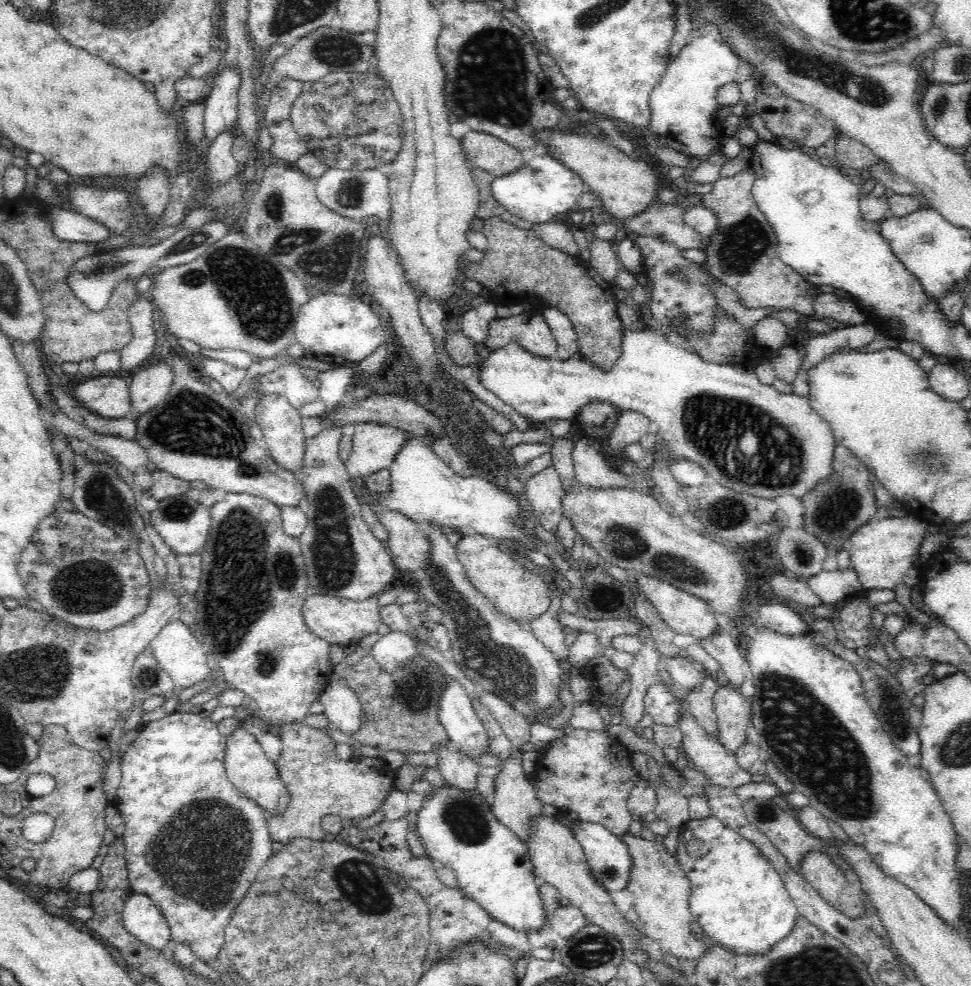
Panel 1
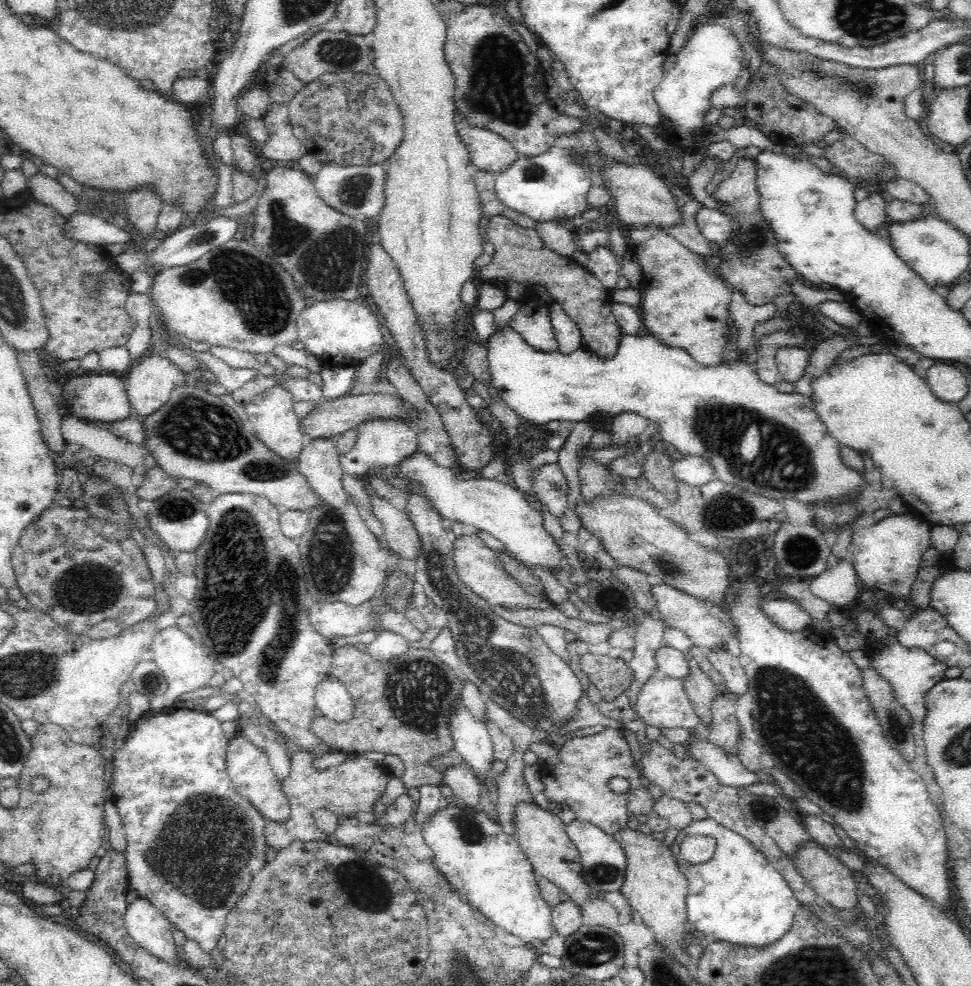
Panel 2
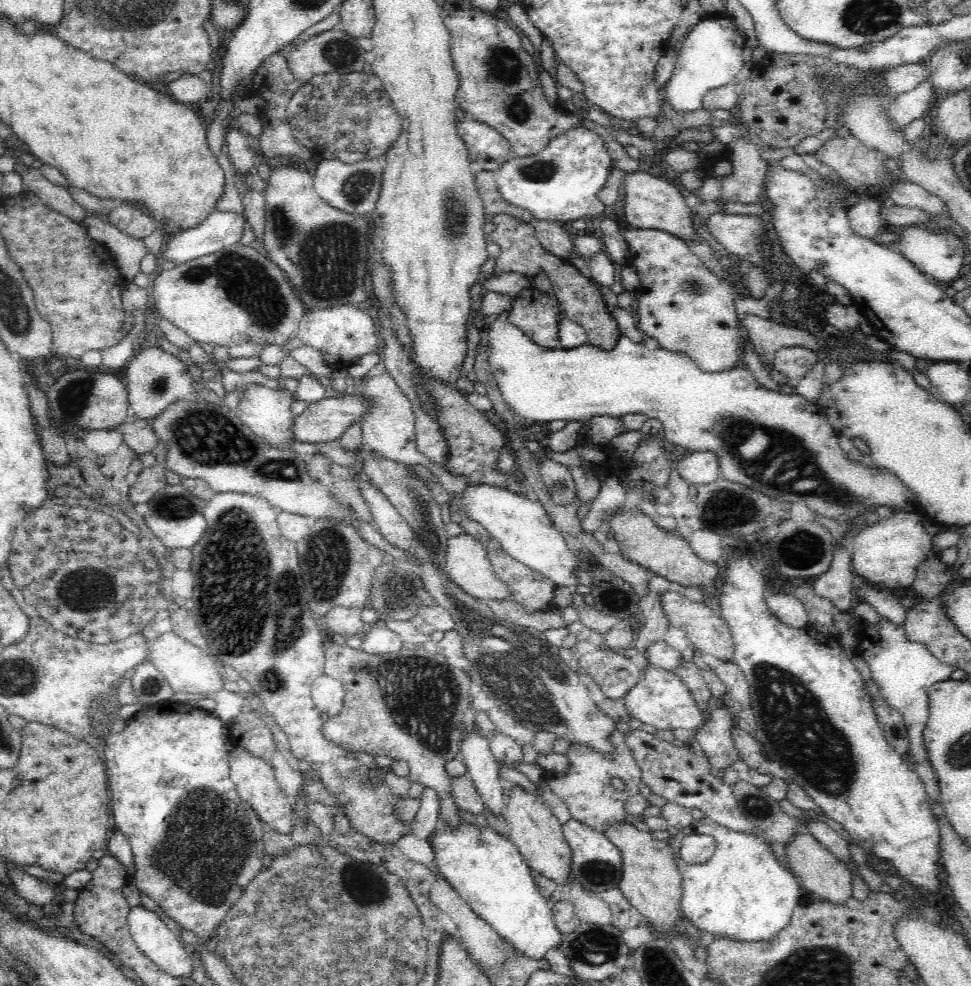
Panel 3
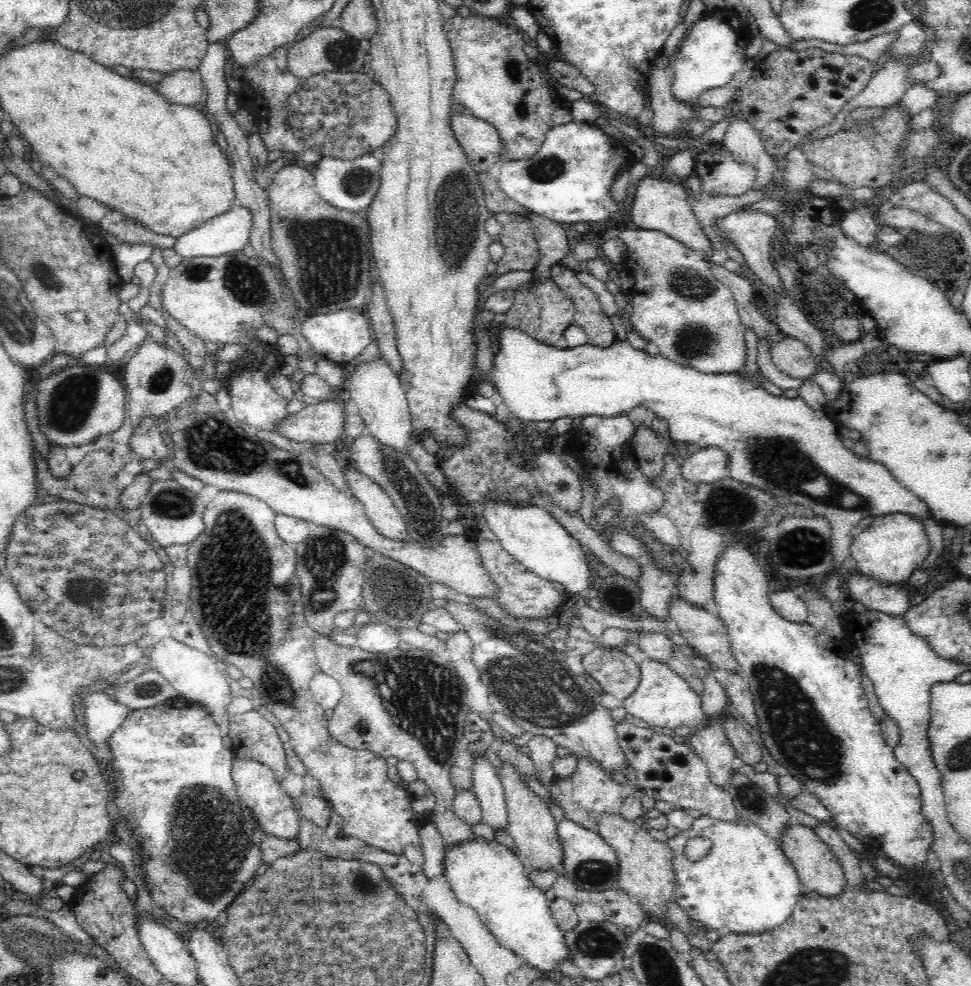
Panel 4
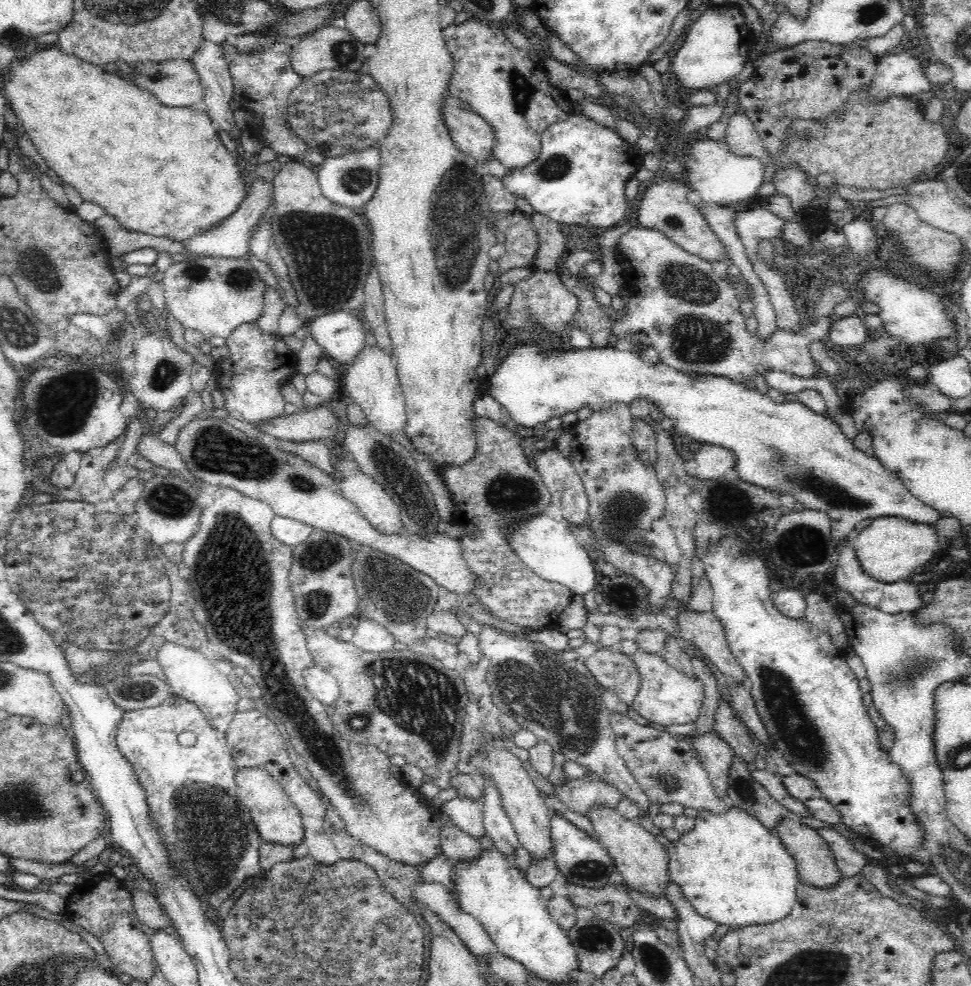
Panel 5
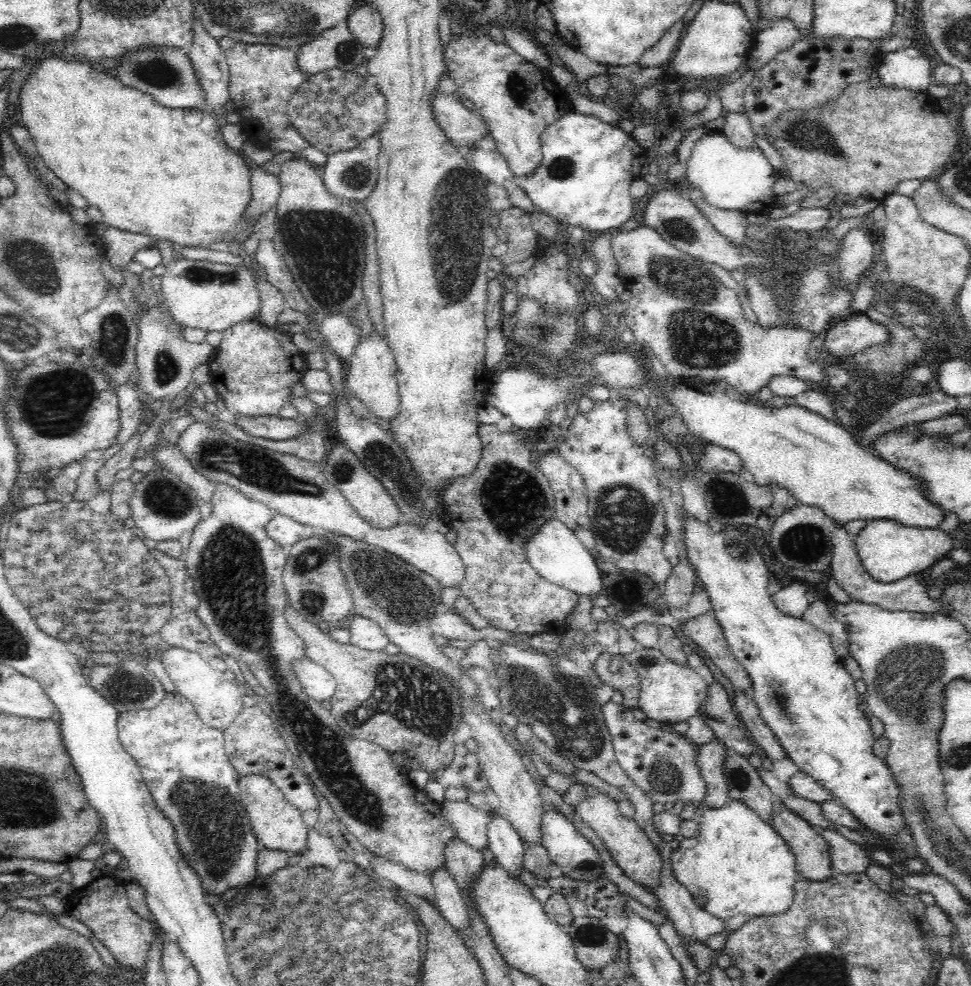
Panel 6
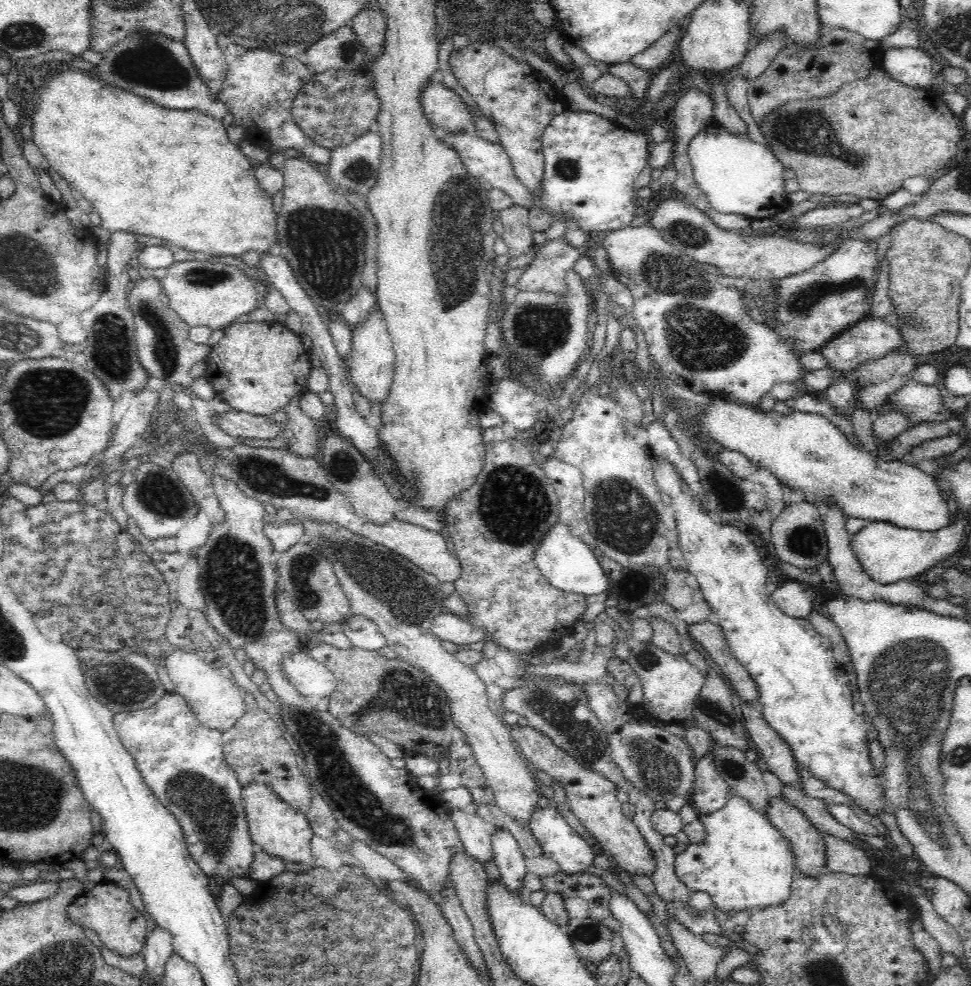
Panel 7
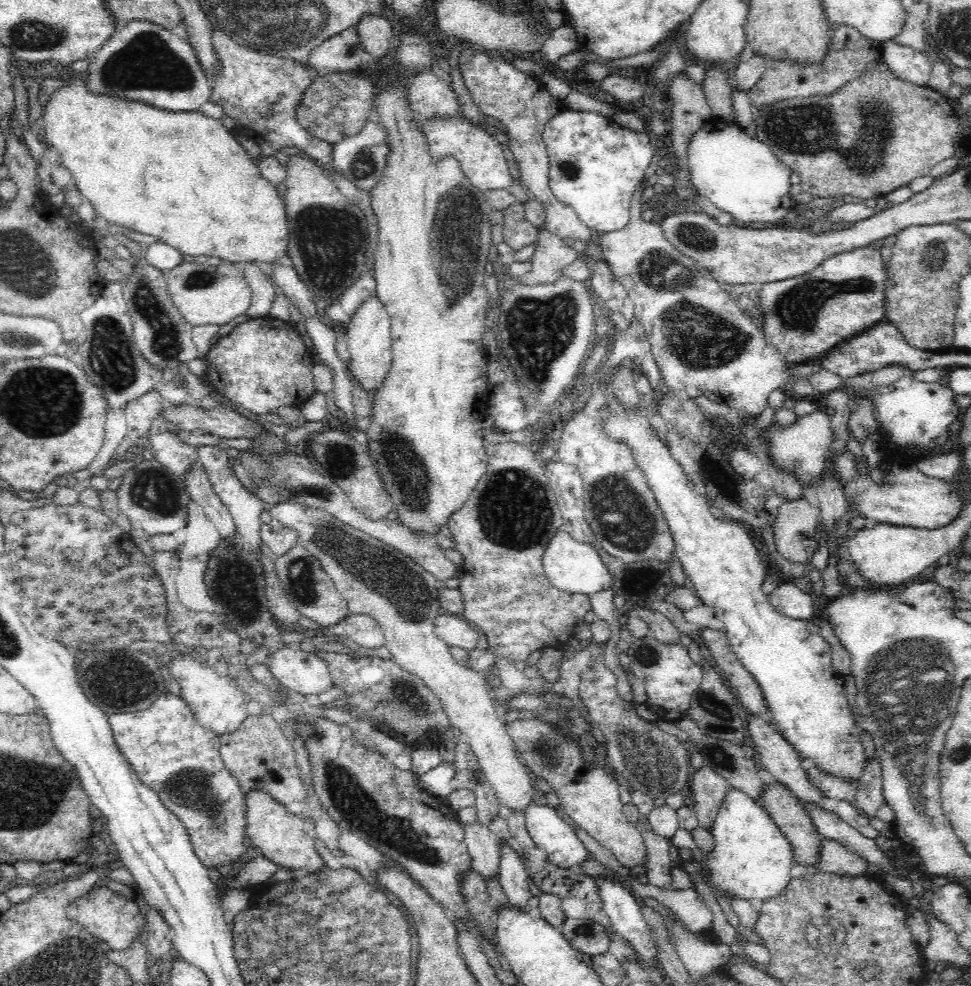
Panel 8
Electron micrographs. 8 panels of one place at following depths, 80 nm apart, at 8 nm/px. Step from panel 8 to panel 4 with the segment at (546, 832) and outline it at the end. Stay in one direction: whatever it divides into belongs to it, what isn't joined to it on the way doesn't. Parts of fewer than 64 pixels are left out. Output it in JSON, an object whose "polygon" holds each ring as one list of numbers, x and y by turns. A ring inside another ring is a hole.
{"polygon":[[573,820,557,822,558,836,563,844,563,872,576,886,585,891,599,893,614,888,619,879,619,860,614,848,599,835]]}

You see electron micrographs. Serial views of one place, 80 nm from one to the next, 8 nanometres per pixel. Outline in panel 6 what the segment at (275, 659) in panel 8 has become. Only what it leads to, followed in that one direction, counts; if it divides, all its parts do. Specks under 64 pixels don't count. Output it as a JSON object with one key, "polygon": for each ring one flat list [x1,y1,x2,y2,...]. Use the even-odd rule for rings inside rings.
{"polygon":[[308,656,295,660,293,664,296,676,304,692,314,700,321,703,334,696,337,682,335,678,322,666,312,662]]}

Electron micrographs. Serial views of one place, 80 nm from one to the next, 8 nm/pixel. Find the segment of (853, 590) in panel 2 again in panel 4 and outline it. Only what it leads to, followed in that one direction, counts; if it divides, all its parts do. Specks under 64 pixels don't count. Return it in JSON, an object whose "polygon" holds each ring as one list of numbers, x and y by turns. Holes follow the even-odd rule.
{"polygon":[[504,322,492,324,492,326,496,329,495,333,498,334,498,352,494,354,492,358,491,382,493,382,495,390,498,391,500,396,504,399,504,404,506,404,518,418,522,418,522,420,534,420,534,422,542,422,542,420,553,422,554,420,558,420,558,418,573,419,578,418,578,416,581,418,590,415,613,417,618,416,619,414,627,414,627,412,630,412,636,407,644,407,646,410,654,412,658,418,666,420,668,424,669,438,674,440,674,442,688,442,688,444,696,444,696,446,702,446,702,448,716,448,724,452,725,455,728,456,727,468,730,470,730,478,734,478,734,480,738,480,738,482,744,482,744,484,748,484,748,486,756,486,756,488,760,488,760,490,764,490,764,492,768,492,768,494,772,494,772,496,790,498,790,502,794,504,803,504,808,508,812,508,816,515,824,518,832,526,831,553,833,556,834,568,829,572,827,580,821,582,820,588,823,597,830,602,832,609,838,615,847,617,853,612,854,602,852,602,850,596,848,596,848,588,845,586,846,568,852,561,852,528,854,528,856,524,859,524,860,520,871,515,880,518,881,516,888,514,901,513,915,517,918,520,931,517,931,513,929,512,926,503,920,500,919,496,908,491,908,488,905,488,900,482,897,482,896,478,892,476,892,473,890,473,882,464,875,464,870,460,856,457,842,445,841,437,844,433,841,427,834,422,824,408,820,408,820,410,810,408,808,403,803,398,800,398,799,395,792,398,783,395,774,396,766,389,760,387,758,382,756,382,756,379,745,371,704,374,703,372,696,370,691,364,678,364,675,360,670,360,667,356,662,356,661,353,651,354,646,350,636,350,630,345,627,339,616,340,616,342,612,343,610,348,600,348,588,342,582,346,575,346,571,349,559,349,542,344,534,340,530,335,522,332,520,329,510,328]]}

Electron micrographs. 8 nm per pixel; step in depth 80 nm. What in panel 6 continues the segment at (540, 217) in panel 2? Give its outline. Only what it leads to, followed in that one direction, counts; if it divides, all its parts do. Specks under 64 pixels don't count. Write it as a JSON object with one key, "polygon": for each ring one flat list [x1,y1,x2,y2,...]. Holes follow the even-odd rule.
{"polygon":[[565,113,554,124,547,126,540,135,542,157,534,172,516,177,516,187,524,190,534,203,535,210,550,215,558,222,580,226,586,233,620,228,632,216,630,184,640,178,642,161,646,159,644,149,618,126,613,127,594,116]]}

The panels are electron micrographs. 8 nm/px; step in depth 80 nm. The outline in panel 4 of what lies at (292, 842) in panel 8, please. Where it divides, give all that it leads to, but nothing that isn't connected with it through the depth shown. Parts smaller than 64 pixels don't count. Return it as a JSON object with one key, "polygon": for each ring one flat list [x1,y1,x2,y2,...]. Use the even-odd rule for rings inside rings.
{"polygon":[[233,756,231,775,239,799,253,812,257,823,265,834,279,838,292,838,292,836,298,835,299,815,296,812,296,804,280,789,278,780,271,768,265,764,260,764,260,761]]}

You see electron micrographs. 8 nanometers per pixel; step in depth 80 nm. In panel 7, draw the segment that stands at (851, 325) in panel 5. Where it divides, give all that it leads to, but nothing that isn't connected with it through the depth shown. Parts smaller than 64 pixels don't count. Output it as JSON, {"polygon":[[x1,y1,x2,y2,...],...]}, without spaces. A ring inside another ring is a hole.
{"polygon":[[878,317,862,318,854,322,852,326,846,328,844,332,836,334,821,347,822,354,827,360,827,367,831,370,838,370,845,374,854,370,859,361,870,360,870,358,880,358,892,352,894,348,904,349,903,338,900,337,899,329,889,319,879,319]]}

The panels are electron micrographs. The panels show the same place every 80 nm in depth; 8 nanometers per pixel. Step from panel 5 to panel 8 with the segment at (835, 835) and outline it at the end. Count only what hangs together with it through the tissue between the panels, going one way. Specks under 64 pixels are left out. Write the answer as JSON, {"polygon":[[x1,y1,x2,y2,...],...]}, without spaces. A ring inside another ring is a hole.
{"polygon":[[826,836,821,837,817,870,838,875,862,876,866,874,868,865,864,857,858,856,840,844,840,841]]}

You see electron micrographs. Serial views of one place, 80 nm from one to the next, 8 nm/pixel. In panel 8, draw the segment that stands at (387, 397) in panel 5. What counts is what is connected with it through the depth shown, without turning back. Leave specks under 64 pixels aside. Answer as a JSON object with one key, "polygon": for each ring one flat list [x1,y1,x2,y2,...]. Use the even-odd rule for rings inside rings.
{"polygon":[[376,296,372,297,358,309,352,320,344,325,343,330,351,354,351,360,347,363,349,374,366,393,374,395,384,382,393,361,390,319,384,305]]}

